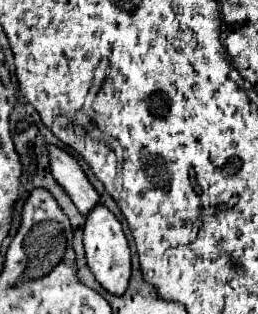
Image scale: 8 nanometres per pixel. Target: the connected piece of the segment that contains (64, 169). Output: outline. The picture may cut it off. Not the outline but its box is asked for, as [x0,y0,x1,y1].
[47,145,99,215]

